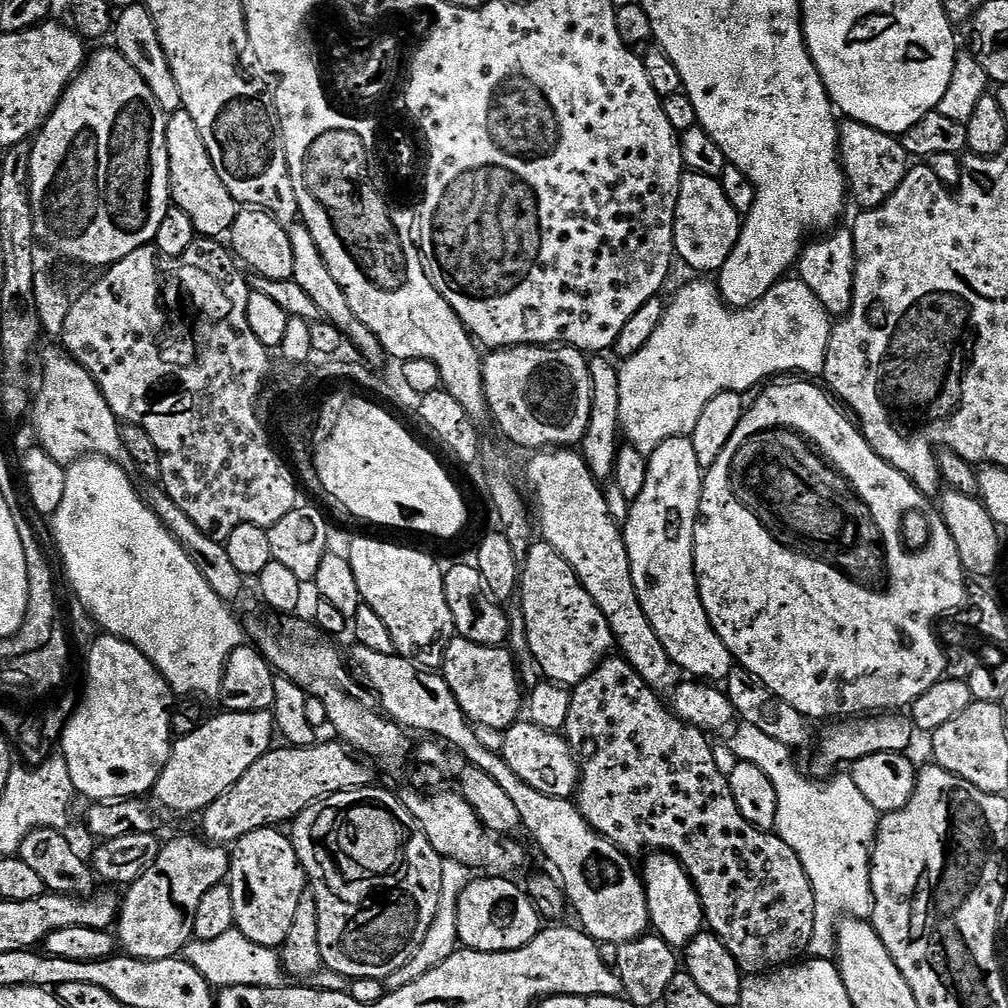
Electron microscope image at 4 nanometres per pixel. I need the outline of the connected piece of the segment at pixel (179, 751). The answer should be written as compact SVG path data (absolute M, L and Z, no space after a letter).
M224 710L221 713L208 722L203 721L192 733L173 741L170 761L166 762L152 791L153 798L155 797L162 807L178 814L201 813L221 797L234 782L238 782L258 758L271 751L274 744L272 736L275 737L276 731L275 715L270 710L244 712Z

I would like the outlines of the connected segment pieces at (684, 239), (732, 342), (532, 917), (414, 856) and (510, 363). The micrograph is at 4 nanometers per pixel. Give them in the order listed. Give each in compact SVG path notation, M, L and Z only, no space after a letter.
M685 171L680 177L678 206L674 222L674 252L693 268L693 273L719 273L720 268L730 258L734 246L740 237L741 213L736 212L723 193L719 179L715 176L703 176L697 172Z
M704 278L692 279L696 280L682 285L673 294L672 301L669 299L665 303L662 320L658 322L654 334L650 334L650 342L646 342L638 354L627 357L619 365L620 430L623 439L646 458L666 438L691 437L698 414L702 414L706 402L718 394L748 394L755 384L763 385L769 378L779 377L776 376L779 372L796 372L792 374L816 378L824 370L833 321L822 302L814 298L810 286L800 279L781 280L757 304L751 304L748 308L728 307L715 283L707 284Z
M485 875L484 880L469 879L468 885L460 892L456 900L456 917L458 918L458 941L464 948L473 948L475 952L505 952L518 950L530 942L540 932L542 917L532 904L527 891L514 881L504 876Z
M369 786L366 788L351 788L348 792L339 792L333 796L327 796L324 800L317 800L304 812L296 817L291 825L290 839L296 853L300 859L300 864L304 867L304 874L310 891L316 899L316 910L318 912L318 946L324 959L323 967L329 968L332 972L337 972L340 976L348 976L349 981L358 979L376 979L387 981L390 974L402 970L414 958L418 946L426 938L426 930L430 930L430 922L434 922L434 914L440 905L440 895L442 894L442 870L444 860L436 853L434 846L426 838L426 834L417 826L416 819L404 809L403 799L399 795L391 796L384 788Z
M517 344L515 348L497 348L482 360L482 382L491 419L496 419L500 432L512 444L527 450L567 448L579 445L590 422L589 357L578 348Z

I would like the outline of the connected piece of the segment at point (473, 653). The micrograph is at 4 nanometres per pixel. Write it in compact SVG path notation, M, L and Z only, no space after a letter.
M453 638L446 646L442 675L450 686L458 706L473 725L479 726L481 729L500 728L499 730L506 730L521 719L522 688L520 692L520 680L516 674L516 666L512 661L514 661L512 652L504 646L491 648L490 646L482 646L478 642L470 642L459 638Z

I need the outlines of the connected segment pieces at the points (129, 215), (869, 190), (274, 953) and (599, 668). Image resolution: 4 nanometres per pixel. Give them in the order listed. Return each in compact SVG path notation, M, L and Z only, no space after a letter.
M115 47L100 48L96 53L85 59L83 68L71 82L68 89L62 94L58 106L52 111L43 128L36 133L31 141L30 154L30 202L34 210L34 234L41 245L44 244L56 256L64 260L73 260L76 264L89 264L92 268L107 269L117 264L126 254L134 254L134 250L147 248L153 243L158 234L158 226L162 218L166 218L168 209L172 204L172 187L170 186L170 158L166 150L166 114L158 106L154 94L150 94L150 86L142 82L142 74L126 62L126 58Z
M845 119L839 125L840 167L844 169L844 179L848 182L851 199L856 199L857 209L867 210L882 206L902 186L902 180L910 169L910 157L903 143L897 137L886 134L882 130L874 130L874 126L866 126L857 120Z
M237 928L227 931L219 938L189 941L184 951L184 958L216 988L230 985L281 988L284 984L283 964L280 961L279 951L254 943Z
M619 654L609 655L601 660L581 684L577 684L571 689L570 714L566 714L562 735L568 741L569 747L572 748L572 754L576 757L576 765L580 767L580 782L576 789L574 803L586 818L588 825L598 834L611 840L613 844L617 846L625 846L624 844L628 843L645 844L645 849L670 852L679 860L700 896L707 927L713 936L717 936L723 942L726 950L730 950L741 973L759 974L783 968L793 963L807 949L810 938L814 934L814 890L806 878L806 870L802 866L798 854L794 854L794 850L790 850L790 846L786 846L786 842L782 842L779 836L772 832L763 832L762 829L746 822L746 818L742 818L732 797L728 777L723 776L715 766L713 745L710 741L708 742L709 737L699 728L695 728L693 724L679 720L666 707L665 701L663 704L656 697L656 692L655 687L645 685L644 679Z

